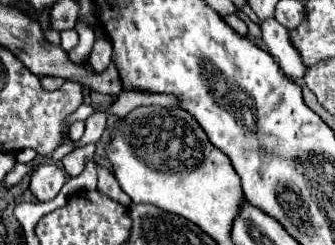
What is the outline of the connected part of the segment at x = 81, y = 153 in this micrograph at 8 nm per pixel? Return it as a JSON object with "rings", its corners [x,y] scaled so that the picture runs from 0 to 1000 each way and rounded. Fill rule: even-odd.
{"rings":[[[263,588],[245,604],[224,608],[182,649],[182,669],[209,722],[224,722],[248,702],[254,653],[275,649],[287,616],[284,588]]]}

